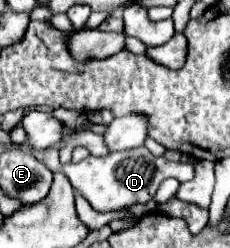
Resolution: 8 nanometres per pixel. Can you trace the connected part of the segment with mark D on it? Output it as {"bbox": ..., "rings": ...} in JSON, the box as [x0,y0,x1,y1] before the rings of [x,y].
{"bbox":[60,147,194,211],"rings":[[[136,147],[128,151],[116,151],[106,157],[86,157],[80,163],[60,165],[72,187],[96,209],[96,211],[118,211],[134,203],[148,203],[154,199],[160,183],[168,177],[176,177],[180,183],[194,177],[192,163],[170,163],[162,157],[154,157],[146,147]]]}

